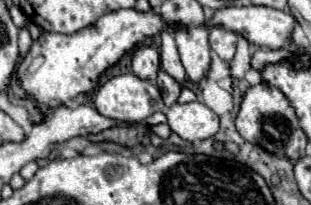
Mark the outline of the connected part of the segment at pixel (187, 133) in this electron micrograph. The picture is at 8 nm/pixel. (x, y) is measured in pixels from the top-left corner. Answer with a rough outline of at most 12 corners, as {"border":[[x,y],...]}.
{"border":[[204,103],[166,109],[170,129],[186,141],[218,133],[218,115]]}

